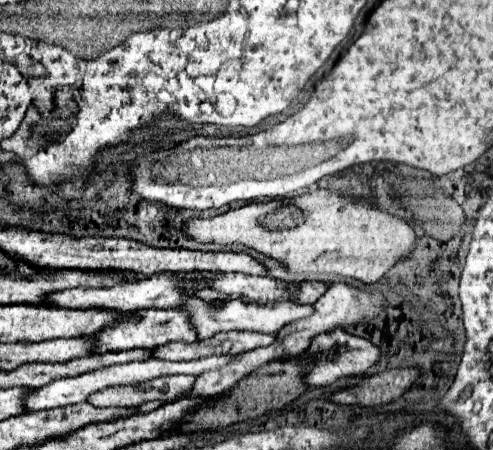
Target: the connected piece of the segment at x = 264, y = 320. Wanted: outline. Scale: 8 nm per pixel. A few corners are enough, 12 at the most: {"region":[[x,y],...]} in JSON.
{"region":[[200,298],[182,308],[198,340],[228,330],[276,334],[312,314],[292,300],[268,304]]}

